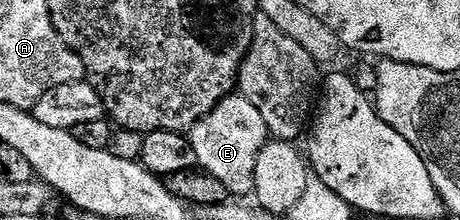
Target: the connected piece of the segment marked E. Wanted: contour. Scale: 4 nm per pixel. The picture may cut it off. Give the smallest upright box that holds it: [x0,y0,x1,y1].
[189,94,270,198]

